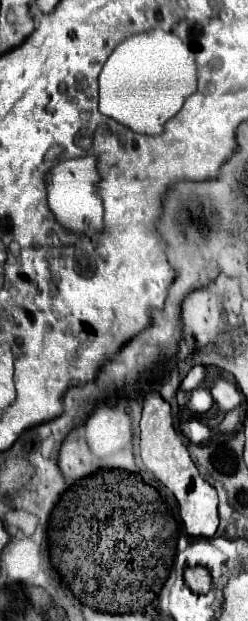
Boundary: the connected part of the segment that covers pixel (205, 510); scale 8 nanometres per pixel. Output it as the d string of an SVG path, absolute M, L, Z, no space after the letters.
M154 390L148 392L144 398L142 420L140 420L140 456L144 466L176 496L186 532L196 538L214 536L218 528L218 494L200 476L186 446L182 444L182 438L176 434L170 416L170 404L162 400L162 396Z

